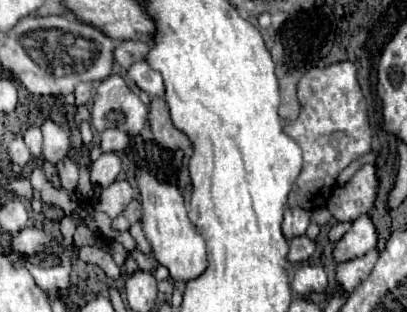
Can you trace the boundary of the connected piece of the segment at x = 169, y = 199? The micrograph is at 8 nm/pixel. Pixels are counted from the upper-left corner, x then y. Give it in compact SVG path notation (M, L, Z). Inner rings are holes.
M136 169L134 173L136 185L142 195L142 227L144 235L150 241L154 255L160 265L164 265L170 271L170 277L174 281L190 281L206 269L206 241L202 233L196 229L196 225L188 219L188 211L184 205L184 197L178 191L174 183L160 181L156 175L144 169Z

